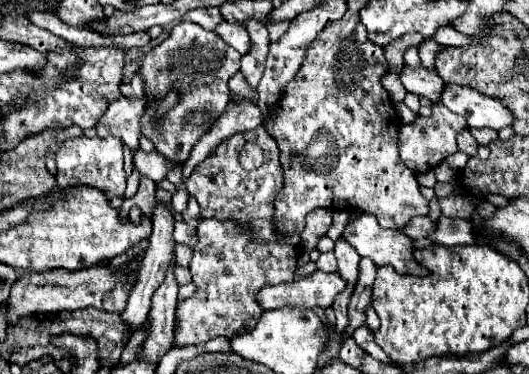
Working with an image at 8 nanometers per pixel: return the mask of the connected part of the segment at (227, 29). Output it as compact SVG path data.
M222 22L222 24L216 28L216 34L218 34L226 44L230 44L234 50L238 50L240 54L248 54L250 48L252 48L252 40L250 40L248 32L244 30L244 26L240 26L240 24Z

